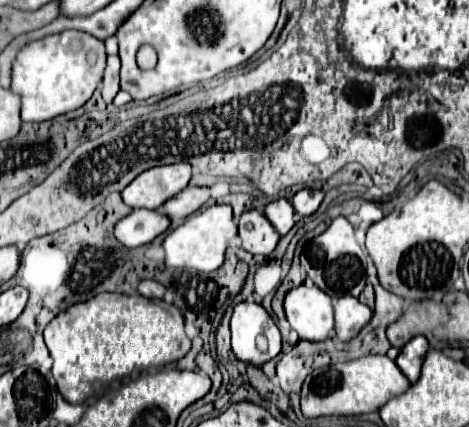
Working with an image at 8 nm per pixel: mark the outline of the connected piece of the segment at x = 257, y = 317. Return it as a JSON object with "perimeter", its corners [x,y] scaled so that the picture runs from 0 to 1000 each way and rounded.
{"perimeter":[[[525,705],[503,714],[495,752],[495,827],[507,845],[559,859],[601,817],[601,789],[559,714]]]}

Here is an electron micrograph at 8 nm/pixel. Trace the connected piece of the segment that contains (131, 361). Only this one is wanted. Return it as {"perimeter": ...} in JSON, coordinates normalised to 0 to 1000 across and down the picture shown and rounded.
{"perimeter":[[[243,686],[209,691],[183,710],[166,710],[132,728],[94,770],[94,799],[115,841],[111,874],[124,916],[145,944],[175,944],[179,934],[200,925],[196,902],[205,895],[235,897],[277,878],[286,864],[354,855],[392,836],[405,822],[405,794],[392,780],[392,742],[371,714],[354,714],[345,700],[328,700],[324,710],[299,691],[273,696],[273,691],[243,691]]]}

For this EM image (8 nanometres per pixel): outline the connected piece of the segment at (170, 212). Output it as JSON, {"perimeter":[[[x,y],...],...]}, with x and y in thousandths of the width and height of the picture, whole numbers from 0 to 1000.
{"perimeter":[[[397,438],[367,466],[358,466],[345,485],[341,499],[354,504],[358,513],[397,513],[414,494],[422,494],[448,461],[448,447],[439,438]]]}

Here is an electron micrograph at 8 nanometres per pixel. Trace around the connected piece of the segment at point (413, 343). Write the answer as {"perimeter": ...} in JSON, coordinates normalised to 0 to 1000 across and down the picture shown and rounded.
{"perimeter":[[[900,785],[874,794],[874,799],[853,817],[853,831],[844,836],[844,855],[857,864],[857,874],[870,883],[874,897],[891,892],[891,883],[896,883],[896,859],[900,859],[900,845],[904,845],[908,822],[913,822],[913,799],[908,799],[908,789],[900,789]]]}

